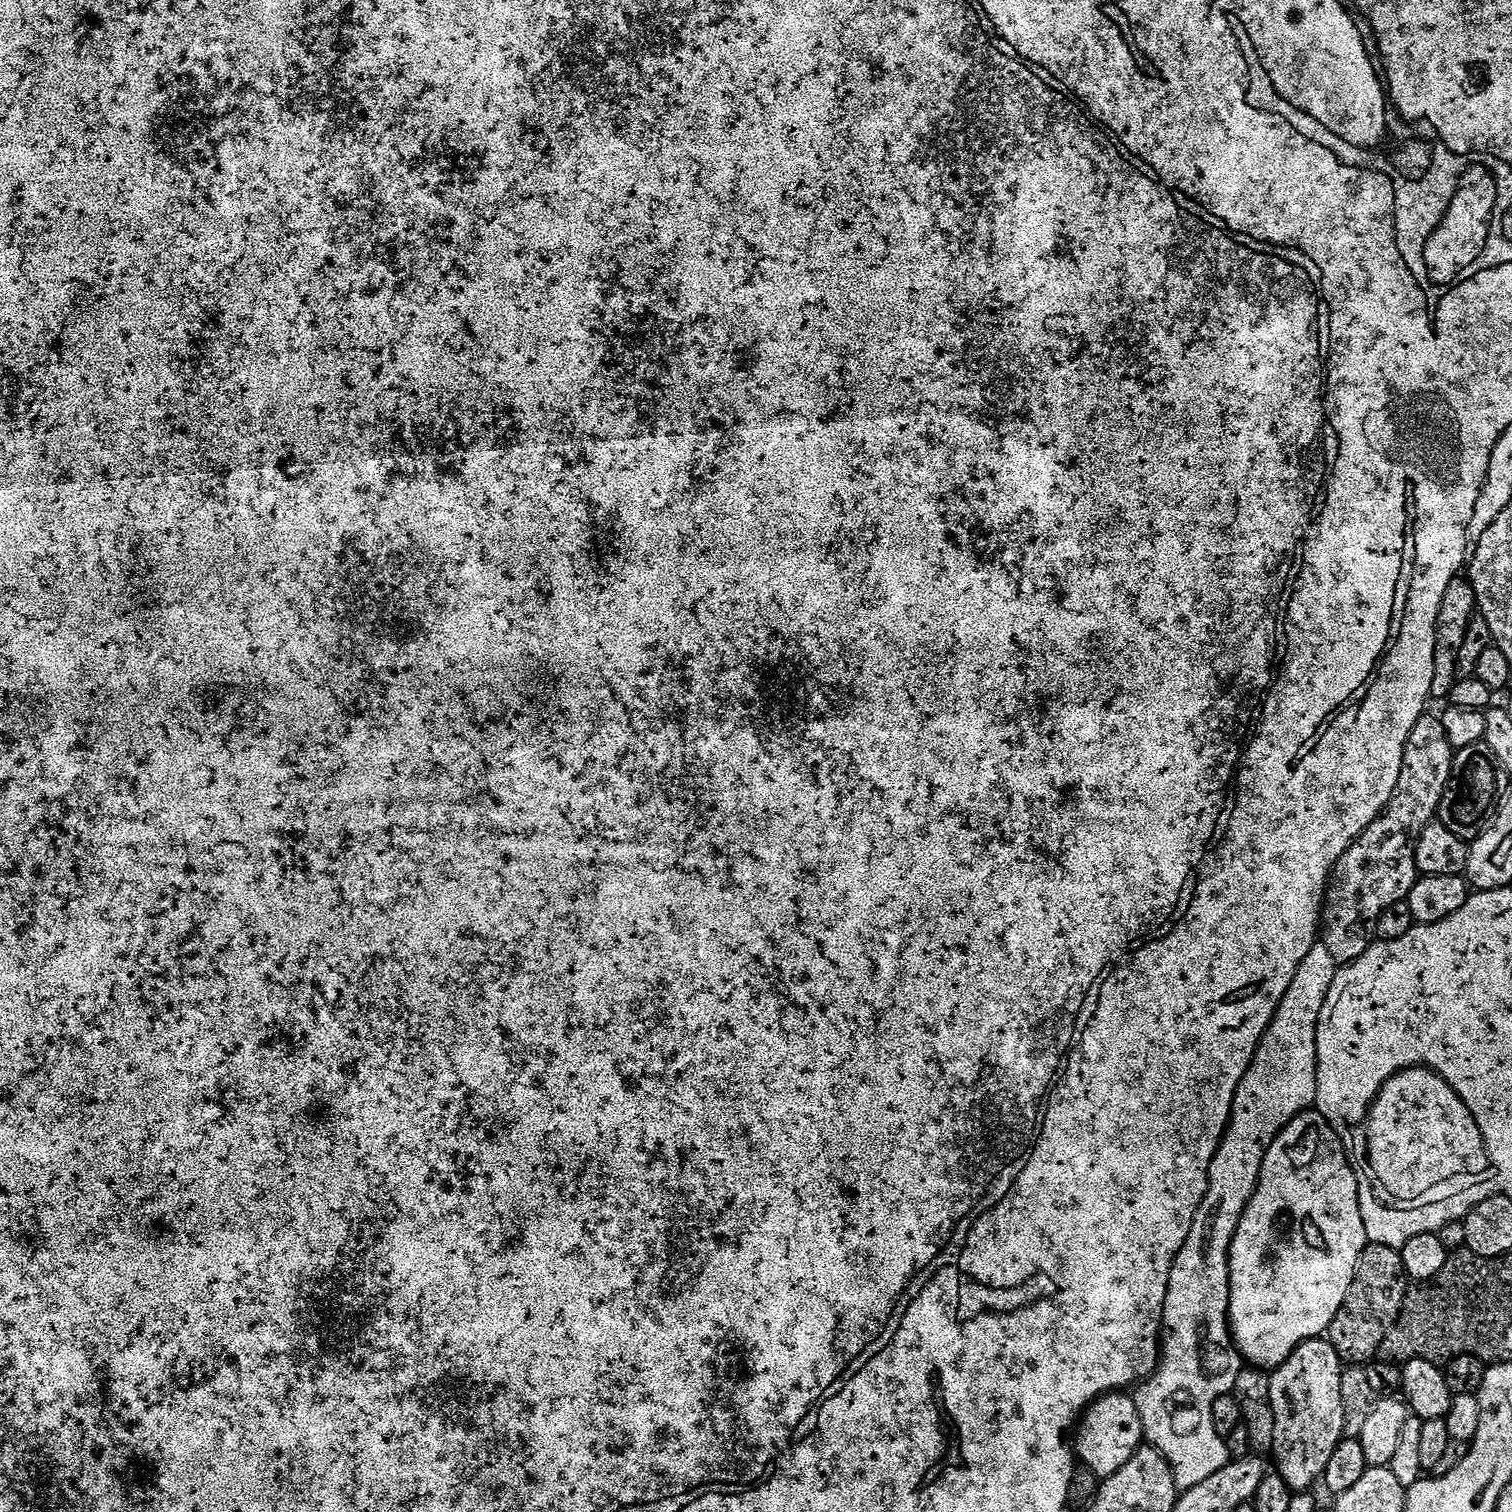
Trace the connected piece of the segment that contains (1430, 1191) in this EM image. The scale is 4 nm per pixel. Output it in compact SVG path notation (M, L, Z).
M1417 1066L1396 1072L1382 1086L1376 1101L1368 1109L1368 1164L1380 1188L1397 1205L1424 1208L1434 1202L1454 1198L1454 1194L1475 1189L1480 1175L1489 1171L1490 1161L1482 1130L1470 1114L1466 1102L1448 1083L1430 1068Z

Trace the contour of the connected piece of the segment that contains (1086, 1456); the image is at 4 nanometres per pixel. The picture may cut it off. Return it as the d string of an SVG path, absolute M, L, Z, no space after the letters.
M1123 1391L1107 1392L1089 1404L1074 1432L1074 1452L1079 1463L1084 1464L1097 1478L1113 1476L1130 1462L1130 1458L1144 1440L1142 1418L1138 1418L1138 1406L1131 1395Z

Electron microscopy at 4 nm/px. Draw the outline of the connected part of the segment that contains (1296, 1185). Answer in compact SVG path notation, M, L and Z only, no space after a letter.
M1315 1110L1298 1114L1280 1131L1262 1160L1256 1189L1228 1251L1232 1338L1241 1357L1261 1370L1279 1368L1302 1341L1327 1333L1354 1282L1362 1250L1370 1242L1364 1225L1365 1209L1360 1208L1360 1184L1336 1131Z

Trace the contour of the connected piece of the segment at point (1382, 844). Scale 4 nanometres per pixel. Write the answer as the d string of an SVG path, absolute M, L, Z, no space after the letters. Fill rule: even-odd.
M1425 714L1418 718L1414 730L1410 730L1410 738L1402 754L1402 770L1398 774L1398 786L1390 798L1390 802L1381 812L1380 817L1368 827L1344 851L1342 858L1332 868L1332 876L1328 880L1328 891L1324 898L1322 913L1322 942L1326 950L1343 966L1360 957L1368 948L1374 936L1376 920L1386 910L1386 906L1394 906L1394 902L1407 900L1410 890L1416 885L1416 843L1427 824L1437 819L1440 803L1444 797L1446 786L1450 782L1450 770L1454 749L1450 738L1446 738L1443 719L1439 715Z

